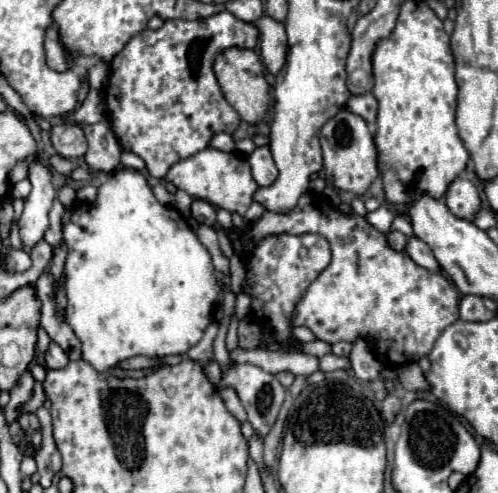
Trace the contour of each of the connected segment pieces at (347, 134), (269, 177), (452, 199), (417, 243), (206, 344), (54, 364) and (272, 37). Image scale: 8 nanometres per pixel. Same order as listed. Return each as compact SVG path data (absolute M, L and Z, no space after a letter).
M342 108L334 118L330 118L320 130L320 146L324 154L324 176L328 184L338 190L350 192L354 196L362 196L370 184L378 178L378 160L374 138L366 126L366 122Z
M268 146L256 148L248 156L248 162L252 166L252 176L258 182L258 186L270 186L278 178L278 168L272 160L272 154L270 154Z
M462 178L452 182L452 186L446 192L444 202L454 216L470 220L470 222L474 222L474 218L482 206L476 186L470 180L462 180Z
M410 238L408 244L406 244L406 252L410 254L410 258L418 266L422 266L422 268L426 268L430 272L440 272L440 264L436 262L436 258L434 258L434 254L432 254L432 250L430 250L430 246L426 242L422 242L418 238Z
M212 322L212 324L206 328L202 340L200 340L194 348L190 348L186 356L188 356L190 360L202 362L202 364L212 362L212 360L214 360L214 354L212 354L212 342L214 342L214 338L216 338L216 332L218 332L218 322Z
M50 342L50 348L46 352L46 364L48 368L64 368L68 364L68 356L62 352L62 348L58 348L58 344Z
M264 16L256 22L260 30L260 58L270 74L278 74L286 62L286 30L284 24Z

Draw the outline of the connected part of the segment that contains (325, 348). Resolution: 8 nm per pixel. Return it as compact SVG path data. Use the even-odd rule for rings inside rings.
M316 340L316 342L308 342L308 344L300 344L300 350L304 354L312 354L312 356L320 358L320 356L324 356L324 354L330 352L330 344L326 344L322 340Z

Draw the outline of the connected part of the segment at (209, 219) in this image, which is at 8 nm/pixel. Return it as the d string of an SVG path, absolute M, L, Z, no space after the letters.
M194 200L192 202L192 218L198 224L206 224L206 226L218 228L216 226L216 208L206 200Z

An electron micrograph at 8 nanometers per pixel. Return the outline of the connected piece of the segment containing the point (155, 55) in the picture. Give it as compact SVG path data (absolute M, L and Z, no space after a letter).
M222 10L212 14L204 20L164 20L164 26L158 30L144 30L142 34L134 36L126 46L124 54L116 54L110 62L110 74L106 84L102 86L102 102L110 126L114 128L114 136L118 136L118 144L126 152L138 154L144 162L148 172L154 178L164 178L172 164L204 150L210 142L212 134L226 132L232 134L238 124L238 112L224 100L220 86L216 82L212 60L218 52L238 46L238 48L254 48L258 42L256 26L238 20L230 12Z

